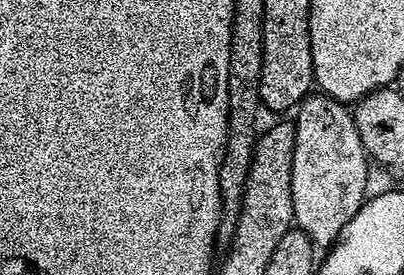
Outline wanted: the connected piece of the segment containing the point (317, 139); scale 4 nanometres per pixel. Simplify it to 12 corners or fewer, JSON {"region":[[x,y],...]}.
{"region":[[346,102],[295,110],[293,219],[329,247],[367,200]]}

